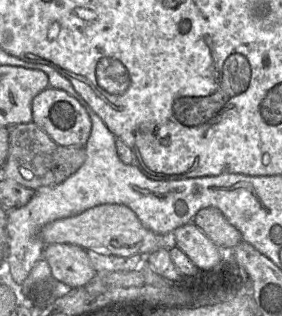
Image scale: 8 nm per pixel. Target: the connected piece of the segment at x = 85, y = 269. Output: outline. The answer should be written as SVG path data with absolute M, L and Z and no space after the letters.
M45 245L43 257L47 260L53 277L71 289L85 286L96 274L87 251L77 245Z

